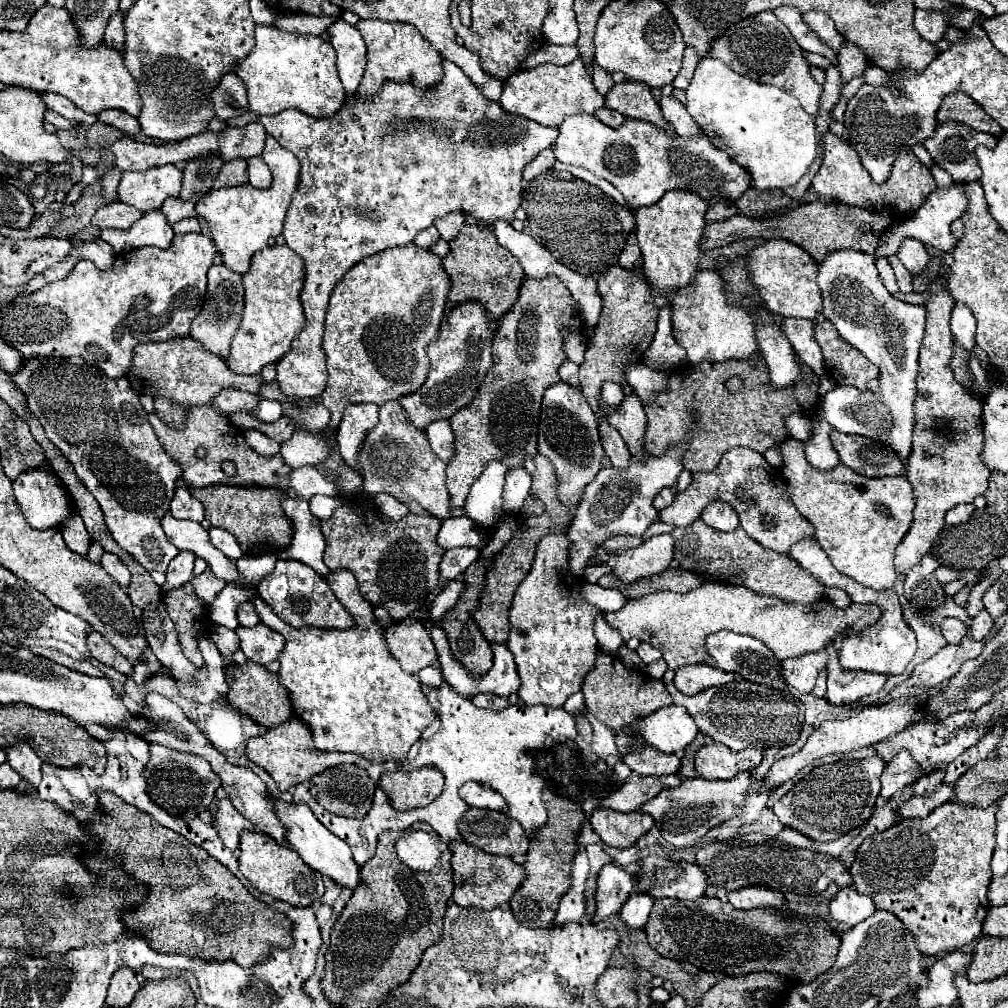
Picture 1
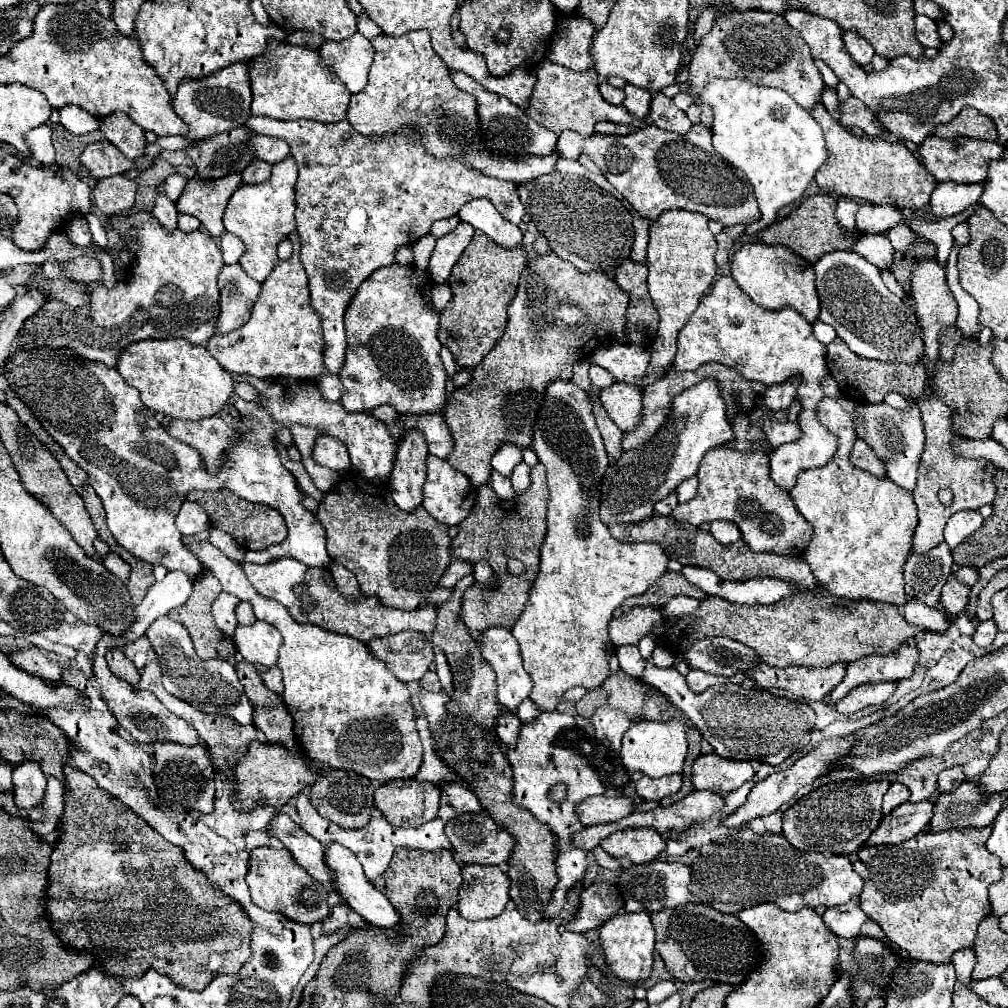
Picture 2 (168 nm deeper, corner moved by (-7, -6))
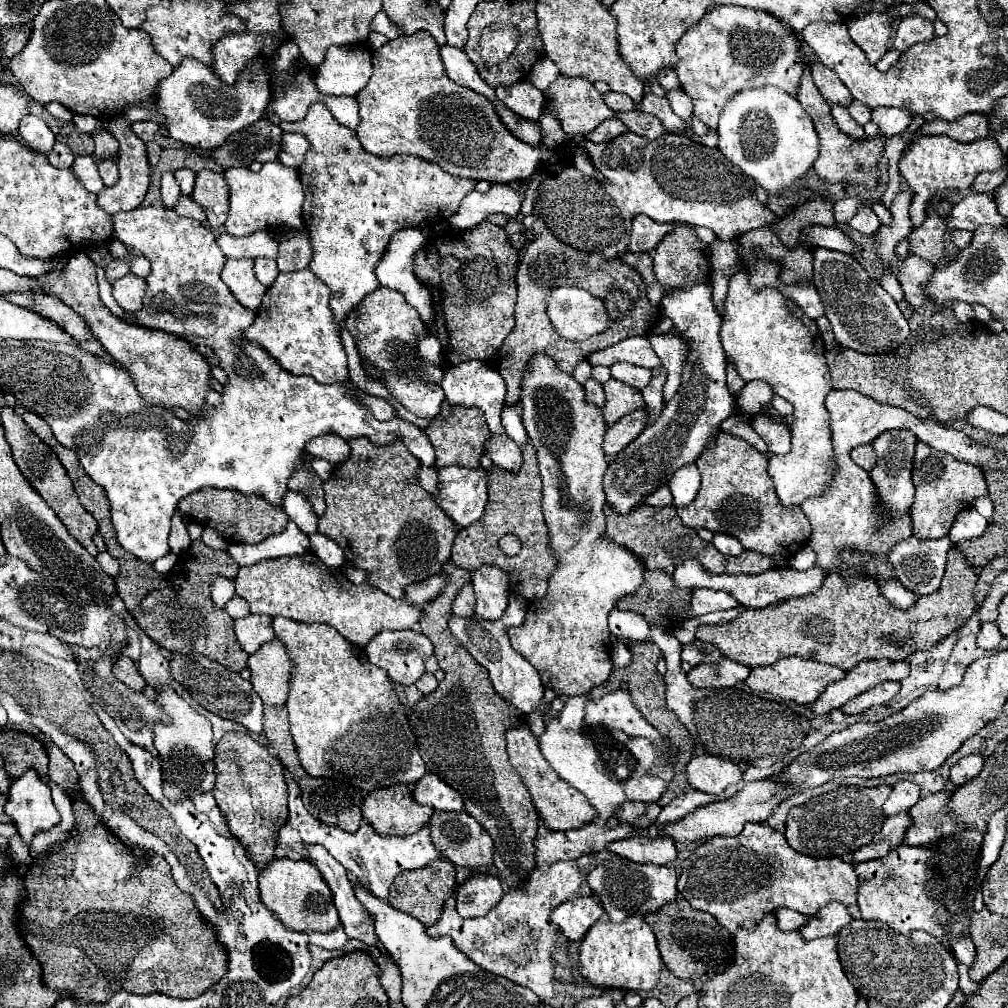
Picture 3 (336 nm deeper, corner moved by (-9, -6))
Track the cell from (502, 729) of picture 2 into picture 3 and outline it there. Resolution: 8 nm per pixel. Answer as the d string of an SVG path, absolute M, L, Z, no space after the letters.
M525 724L513 726L505 732L505 738L507 738L509 762L513 764L517 774L523 778L525 786L529 788L533 804L539 810L539 816L541 816L541 820L545 822L547 828L565 832L565 830L571 830L571 828L585 826L585 824L593 822L599 816L599 812L589 804L589 800L579 790L571 788L567 782L563 782L555 774L555 770L551 770L547 760L541 756L539 746L537 746L537 738L531 734L529 726L525 726Z

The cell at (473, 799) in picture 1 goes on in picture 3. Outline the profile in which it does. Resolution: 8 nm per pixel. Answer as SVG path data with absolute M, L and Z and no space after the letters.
M425 774L413 784L413 798L419 804L429 804L437 810L463 810L463 798L457 790L445 784L437 774Z

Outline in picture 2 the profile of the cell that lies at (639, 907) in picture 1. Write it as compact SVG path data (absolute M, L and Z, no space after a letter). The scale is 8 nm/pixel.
M647 912L635 914L615 914L599 928L599 940L605 954L607 968L625 982L639 982L651 976L653 950L655 950L655 930Z

